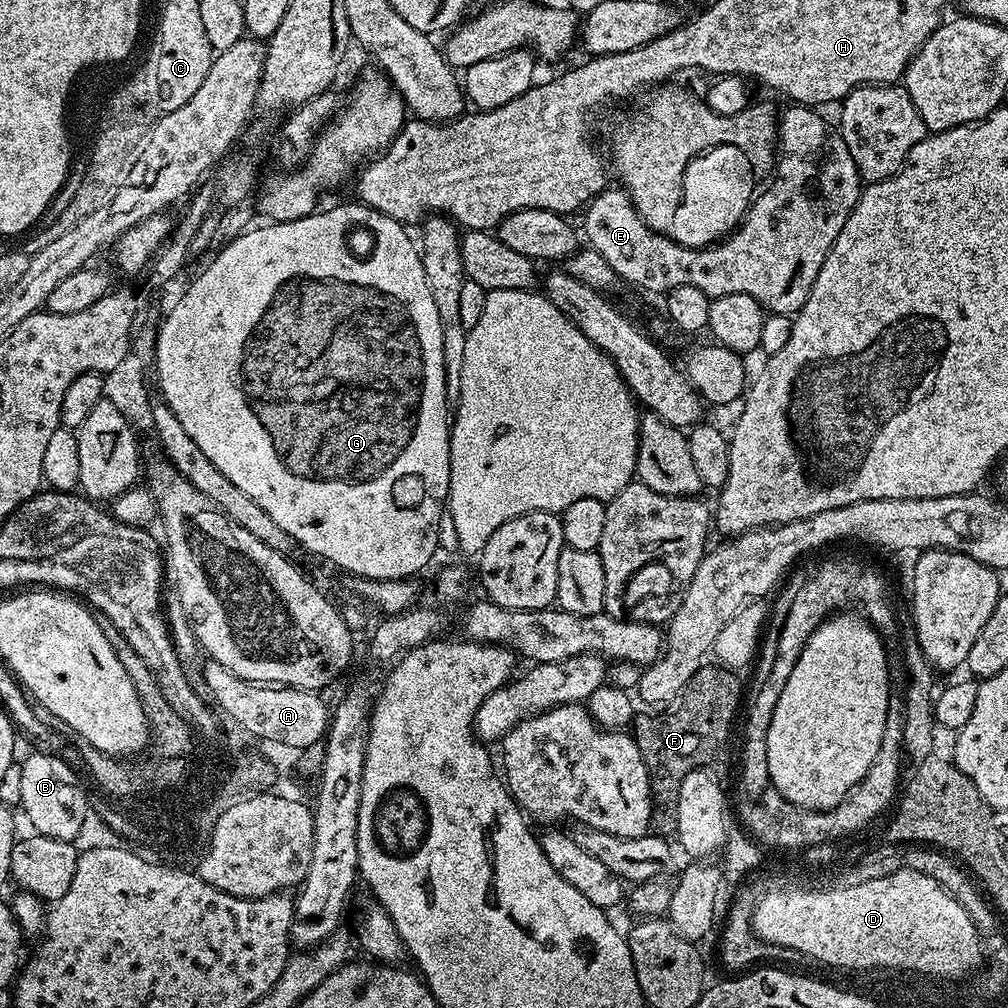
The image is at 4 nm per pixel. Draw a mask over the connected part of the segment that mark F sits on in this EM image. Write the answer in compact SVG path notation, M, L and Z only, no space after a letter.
M716 662L705 663L690 678L678 703L663 714L637 715L634 739L642 754L652 787L652 813L648 832L654 836L672 838L678 826L678 802L682 778L696 768L704 768L728 744L736 711L740 708L740 680L735 671Z

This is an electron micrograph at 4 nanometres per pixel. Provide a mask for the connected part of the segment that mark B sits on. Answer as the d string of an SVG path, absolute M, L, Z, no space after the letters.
M33 751L33 756L22 760L22 802L19 807L32 823L33 833L75 841L89 809L89 793L80 785L78 772L66 764L59 755Z

